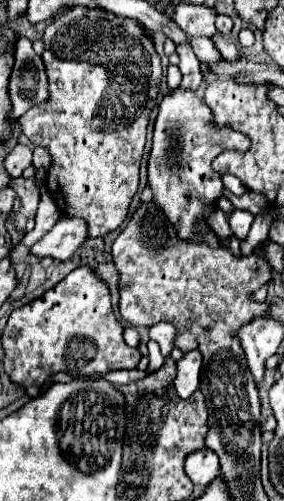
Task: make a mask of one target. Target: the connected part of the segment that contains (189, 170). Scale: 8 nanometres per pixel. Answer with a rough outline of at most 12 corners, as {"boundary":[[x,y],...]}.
{"boundary":[[196,91],[164,95],[148,185],[178,239],[200,243],[224,195],[212,161],[250,139]]}

